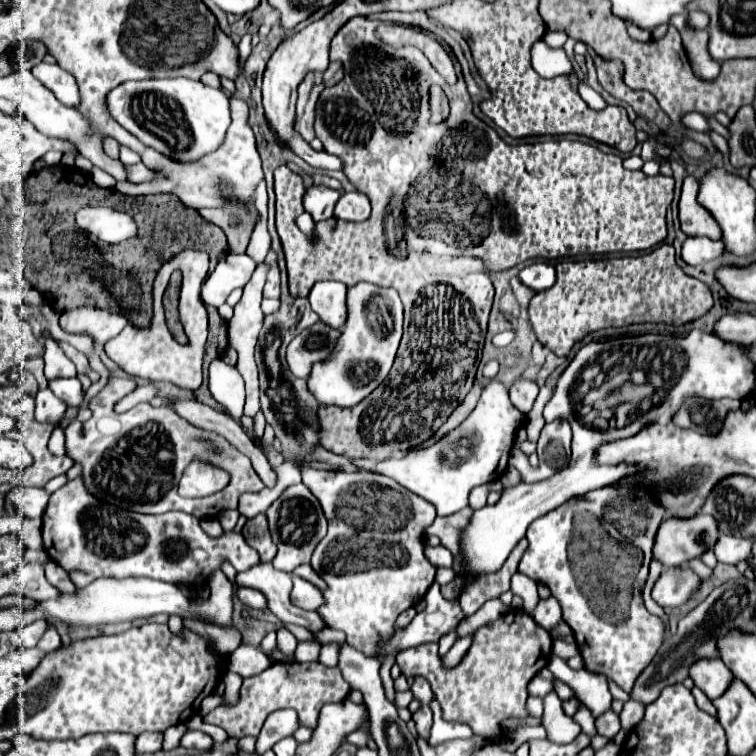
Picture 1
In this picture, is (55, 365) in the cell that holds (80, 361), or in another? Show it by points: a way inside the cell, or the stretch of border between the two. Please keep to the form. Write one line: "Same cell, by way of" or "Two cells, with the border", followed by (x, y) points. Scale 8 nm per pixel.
Two cells, with the border (59, 342), (64, 354), (66, 354), (67, 358), (69, 358), (69, 360), (71, 360), (73, 364), (75, 364), (77, 374)

